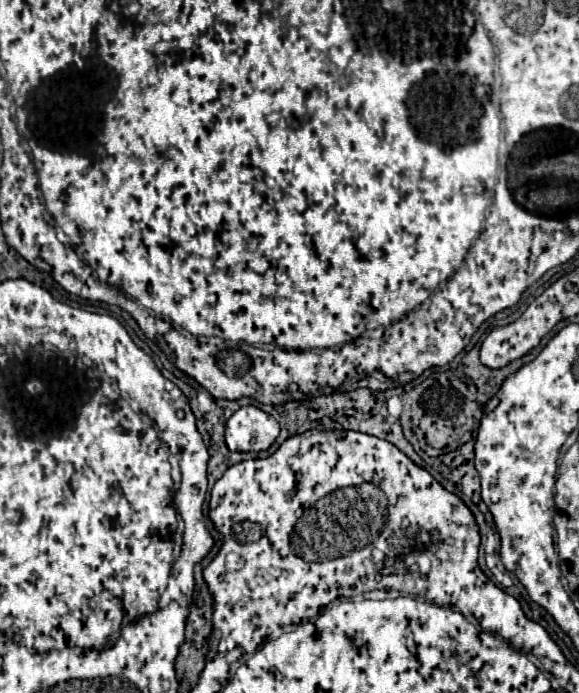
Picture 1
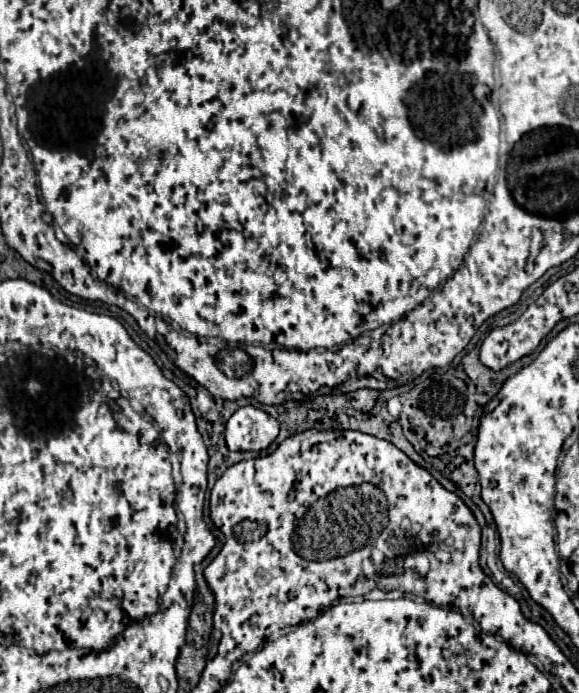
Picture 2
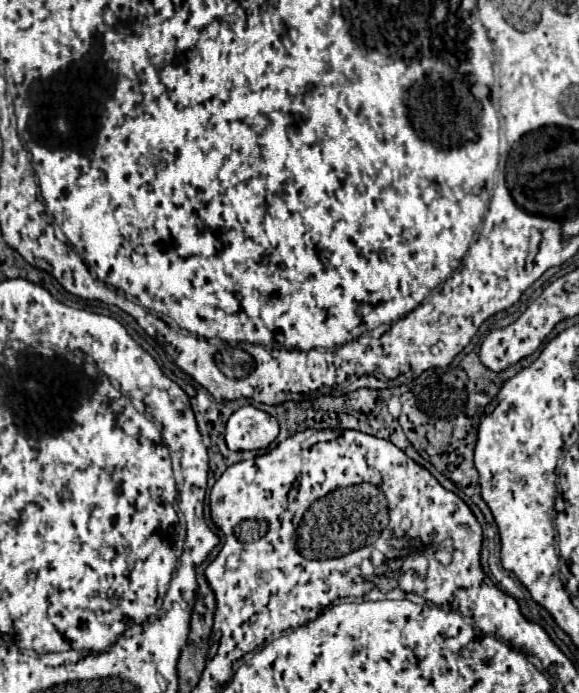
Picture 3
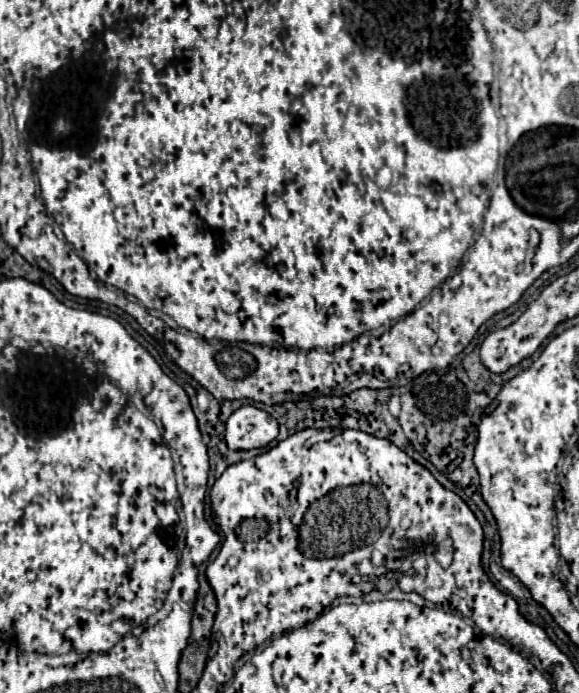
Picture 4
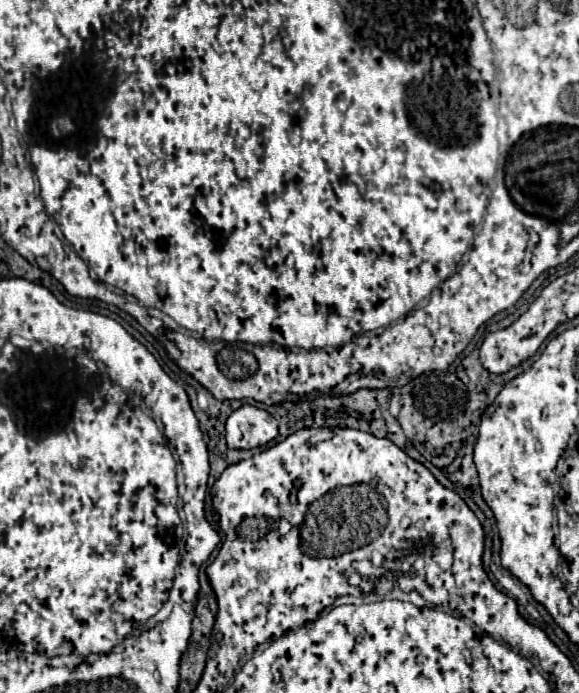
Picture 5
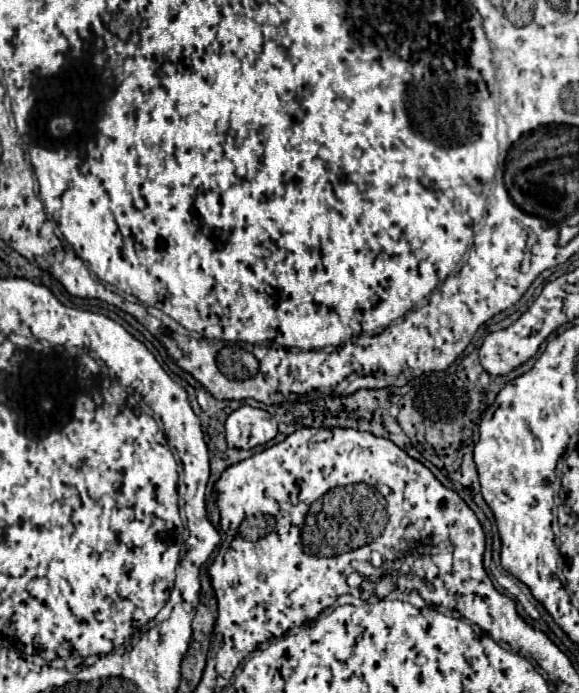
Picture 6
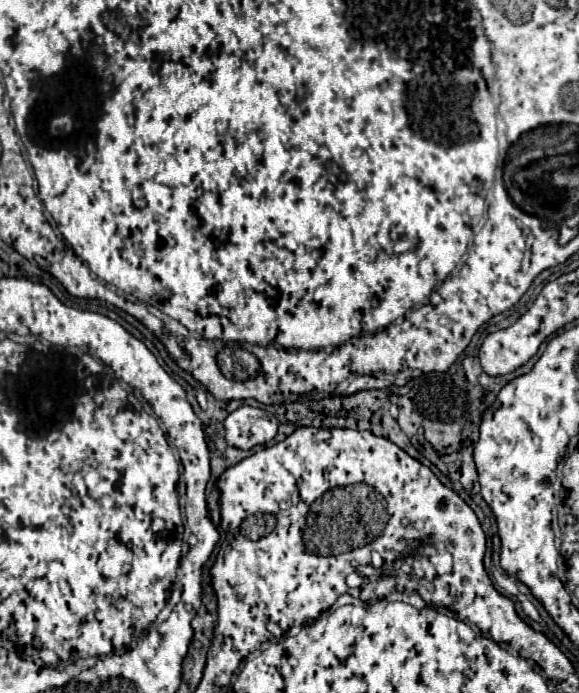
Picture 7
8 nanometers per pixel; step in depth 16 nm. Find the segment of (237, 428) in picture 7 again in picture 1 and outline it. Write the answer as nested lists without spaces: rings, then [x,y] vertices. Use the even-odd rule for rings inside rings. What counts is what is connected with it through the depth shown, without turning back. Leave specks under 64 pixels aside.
[[[244,406],[226,422],[226,444],[232,452],[264,452],[280,434],[274,416],[256,406]]]

